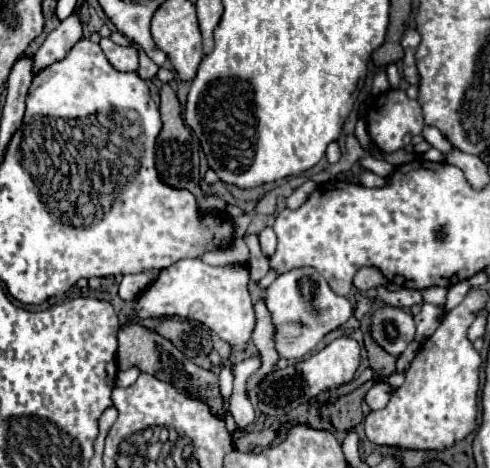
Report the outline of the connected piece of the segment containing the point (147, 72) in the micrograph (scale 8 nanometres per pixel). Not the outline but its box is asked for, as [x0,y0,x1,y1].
[138,51,158,79]

